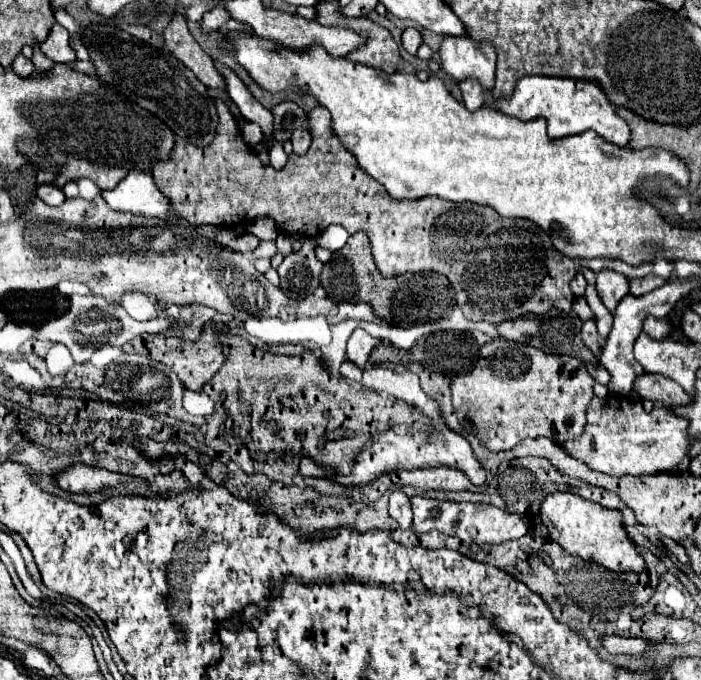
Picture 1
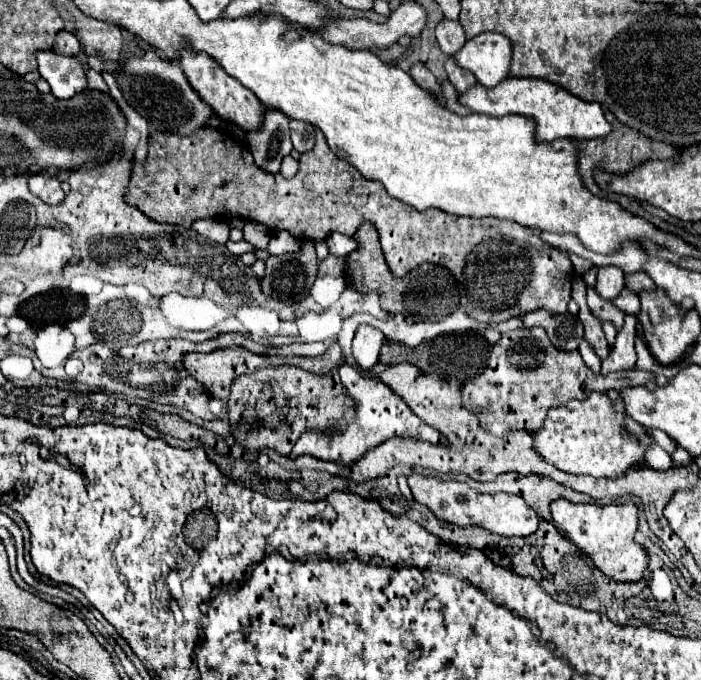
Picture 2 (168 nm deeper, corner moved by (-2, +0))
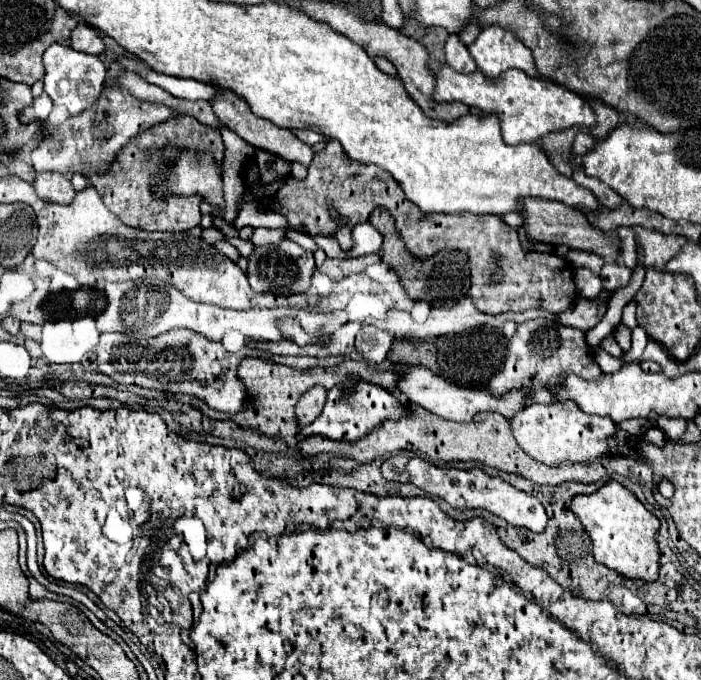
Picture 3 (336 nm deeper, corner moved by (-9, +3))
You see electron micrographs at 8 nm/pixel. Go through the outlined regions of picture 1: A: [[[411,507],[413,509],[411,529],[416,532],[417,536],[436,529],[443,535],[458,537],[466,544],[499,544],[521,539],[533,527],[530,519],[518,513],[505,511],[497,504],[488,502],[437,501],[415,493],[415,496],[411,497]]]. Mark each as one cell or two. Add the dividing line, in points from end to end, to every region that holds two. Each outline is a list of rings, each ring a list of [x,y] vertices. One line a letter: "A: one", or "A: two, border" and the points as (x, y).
A: one

